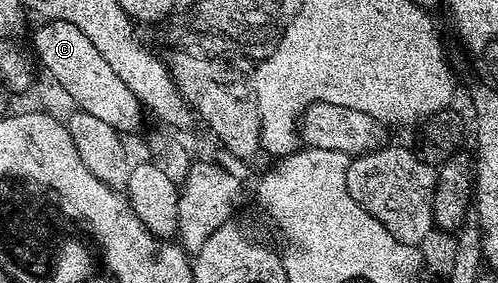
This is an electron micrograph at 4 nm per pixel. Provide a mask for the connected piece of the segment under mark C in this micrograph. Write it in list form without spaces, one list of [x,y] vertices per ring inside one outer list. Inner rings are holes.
[[[48,20],[42,23],[33,36],[33,48],[48,71],[48,77],[60,84],[74,99],[78,109],[87,114],[94,115],[95,118],[102,119],[117,132],[128,134],[132,128],[137,127],[141,122],[141,114],[143,115],[143,107],[137,96],[124,85],[123,80],[119,78],[115,70],[112,69],[106,61],[104,61],[103,54],[92,45],[87,34],[83,30],[79,30],[77,26],[71,22],[63,22],[62,20]]]

